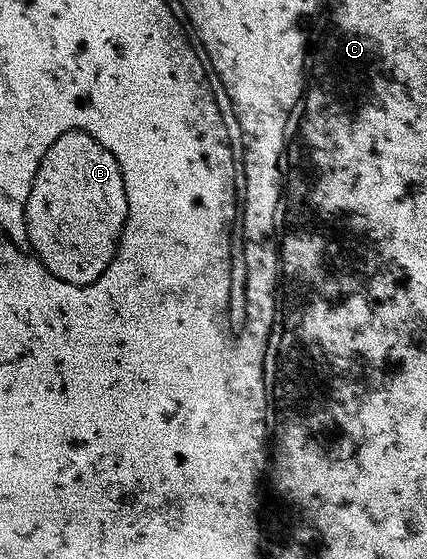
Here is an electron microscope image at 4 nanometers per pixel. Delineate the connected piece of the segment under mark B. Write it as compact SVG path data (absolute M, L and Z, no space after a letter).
M70 125L70 129L62 129L46 149L42 149L42 157L38 157L38 165L34 165L34 173L30 173L30 189L26 189L26 201L22 201L22 237L26 237L26 250L30 257L38 261L40 267L50 272L54 281L62 281L62 285L70 285L70 289L94 289L106 273L110 273L110 265L118 261L118 253L122 253L122 241L126 241L126 229L130 229L130 189L126 189L126 169L122 169L122 161L118 161L118 153L98 137L98 133L90 133L90 129L82 129L82 125Z

